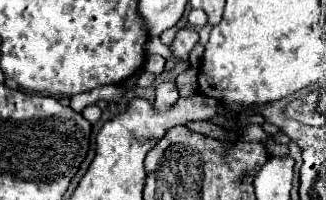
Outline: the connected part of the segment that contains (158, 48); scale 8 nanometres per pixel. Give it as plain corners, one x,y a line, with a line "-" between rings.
151,36
145,44
144,48
145,55
159,54
165,59
168,59
172,56
169,46
161,43
159,37

